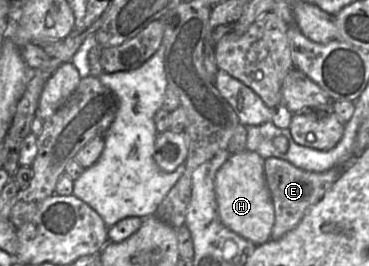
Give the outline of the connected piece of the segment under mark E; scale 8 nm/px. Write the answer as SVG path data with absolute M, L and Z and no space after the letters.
M271 157L265 159L265 179L275 209L271 239L279 239L297 226L309 208L320 201L324 194L332 187L344 169L346 167L335 166L324 172L309 172L297 168L288 161L280 158Z

